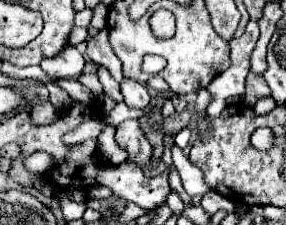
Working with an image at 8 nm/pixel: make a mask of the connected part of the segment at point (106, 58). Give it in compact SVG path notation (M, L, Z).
M103 29L99 31L95 37L89 39L89 45L87 45L86 55L89 55L89 59L97 65L103 65L109 69L111 77L117 81L117 83L123 83L123 71L121 71L121 61L115 57L111 45L109 45L109 31Z

